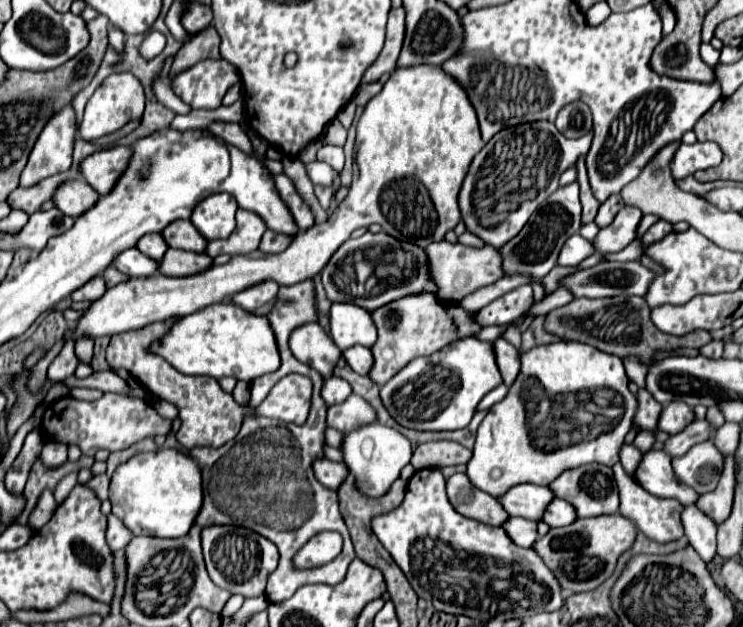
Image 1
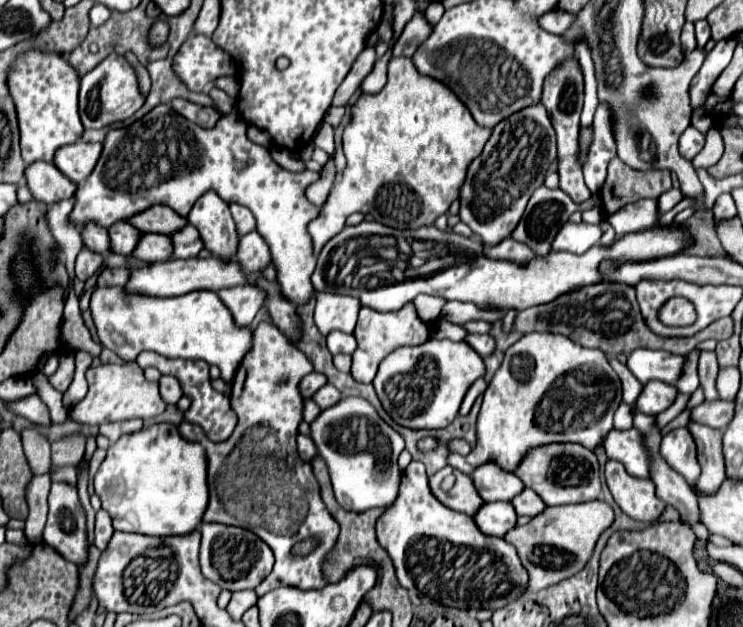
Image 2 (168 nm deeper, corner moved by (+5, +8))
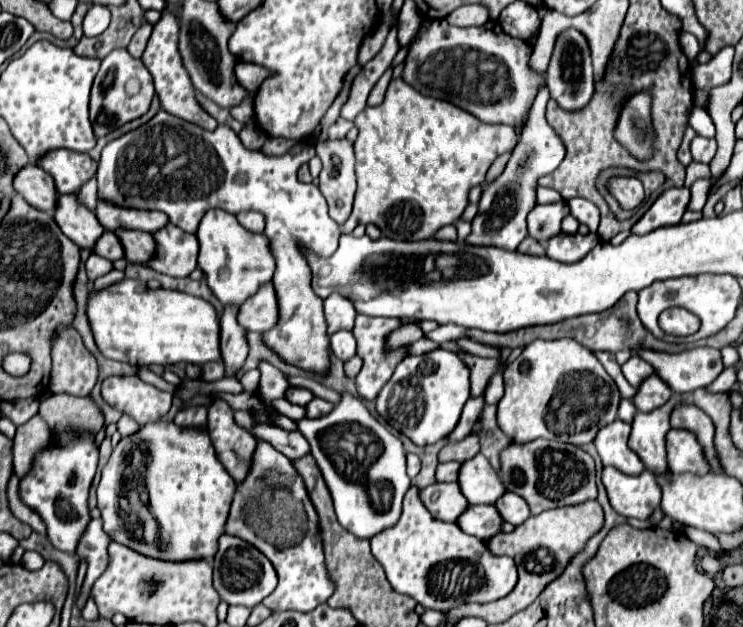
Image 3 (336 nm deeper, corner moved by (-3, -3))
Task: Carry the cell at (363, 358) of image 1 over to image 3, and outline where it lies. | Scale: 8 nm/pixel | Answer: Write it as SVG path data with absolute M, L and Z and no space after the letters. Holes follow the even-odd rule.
M350 330L334 332L330 336L330 346L332 346L334 356L338 356L340 360L348 360L348 358L352 358L356 354L356 340L354 340Z

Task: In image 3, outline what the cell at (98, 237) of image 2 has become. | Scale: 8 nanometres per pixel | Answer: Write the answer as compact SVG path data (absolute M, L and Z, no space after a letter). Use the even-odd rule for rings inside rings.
M76 194L58 196L54 220L70 240L74 240L80 248L88 250L92 250L94 240L98 240L98 236L102 236L104 232L94 212L88 210L84 204L80 204Z

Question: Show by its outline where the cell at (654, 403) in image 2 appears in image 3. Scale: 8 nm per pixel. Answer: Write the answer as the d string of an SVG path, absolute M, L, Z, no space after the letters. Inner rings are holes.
M652 374L652 376L642 380L632 402L638 410L650 412L650 408L658 408L664 402L668 402L670 396L672 396L672 390L668 388L668 384L664 380L660 380L656 374Z

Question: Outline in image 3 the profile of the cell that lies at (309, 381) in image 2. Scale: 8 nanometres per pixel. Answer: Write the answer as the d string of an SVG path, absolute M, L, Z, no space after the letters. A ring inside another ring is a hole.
M292 386L286 390L284 396L286 396L288 402L298 404L298 406L306 406L314 398L314 394L310 390L306 390L306 388L292 388Z

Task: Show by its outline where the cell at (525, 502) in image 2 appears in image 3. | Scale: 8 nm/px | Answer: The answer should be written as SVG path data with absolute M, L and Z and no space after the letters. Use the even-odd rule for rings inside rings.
M504 492L498 500L496 500L496 510L500 514L500 518L504 522L510 522L512 526L518 526L522 524L522 520L526 520L530 516L530 510L526 508L524 500L514 494L514 492Z

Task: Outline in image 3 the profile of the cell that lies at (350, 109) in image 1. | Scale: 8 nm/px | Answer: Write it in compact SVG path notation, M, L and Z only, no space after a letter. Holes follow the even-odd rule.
M338 118L338 120L330 126L330 138L332 138L332 140L346 138L346 134L348 134L348 130L350 130L352 126L354 126L352 122L348 122L348 120L344 120L344 118Z

